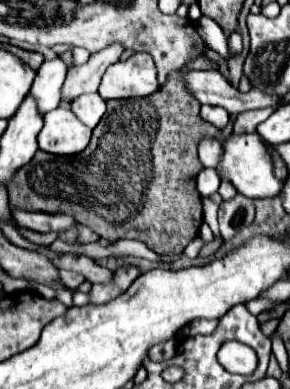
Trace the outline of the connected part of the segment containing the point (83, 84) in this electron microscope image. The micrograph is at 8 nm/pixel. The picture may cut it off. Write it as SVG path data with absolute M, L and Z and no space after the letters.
M110 45L110 47L90 55L88 63L84 63L80 67L70 67L68 77L62 85L62 103L60 105L70 107L70 101L74 101L76 97L80 97L84 93L96 93L106 67L116 63L120 59L122 51L124 51L122 45Z

